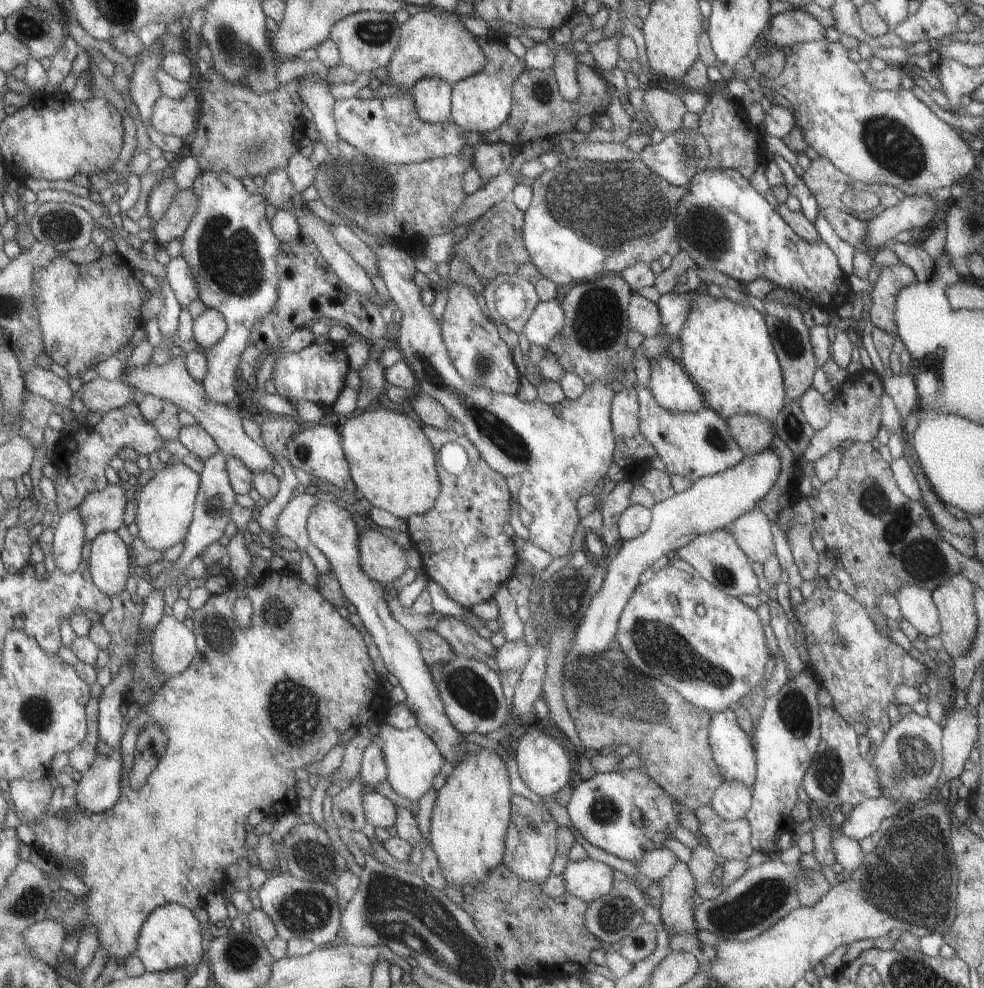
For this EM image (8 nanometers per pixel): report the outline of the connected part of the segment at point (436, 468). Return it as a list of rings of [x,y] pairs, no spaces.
[[[377,405],[350,418],[341,433],[344,434],[344,448],[351,462],[352,478],[355,478],[359,494],[367,498],[374,508],[382,508],[407,521],[418,514],[428,514],[435,508],[442,489],[439,452],[418,420]]]

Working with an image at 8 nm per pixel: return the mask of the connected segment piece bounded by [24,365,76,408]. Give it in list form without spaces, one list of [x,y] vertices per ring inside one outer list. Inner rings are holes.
[[[34,366],[24,372],[26,384],[28,384],[28,393],[36,394],[48,398],[55,404],[62,404],[65,407],[72,406],[76,393],[72,390],[69,380],[65,380],[55,374],[52,370]]]

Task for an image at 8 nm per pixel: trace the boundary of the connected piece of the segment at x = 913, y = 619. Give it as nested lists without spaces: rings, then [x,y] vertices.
[[[908,584],[894,592],[904,619],[908,620],[920,634],[938,636],[941,631],[938,608],[931,592],[920,586]]]

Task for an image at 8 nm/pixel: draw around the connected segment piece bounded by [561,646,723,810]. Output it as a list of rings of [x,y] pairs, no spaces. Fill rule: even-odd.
[[[614,646],[596,656],[576,658],[576,662],[563,666],[561,676],[566,708],[587,753],[598,753],[606,746],[628,744],[633,754],[640,758],[644,773],[680,804],[692,810],[711,806],[712,795],[723,780],[716,762],[711,758],[708,726],[712,715],[708,710],[696,708],[670,686],[642,674],[630,664],[626,654]]]

